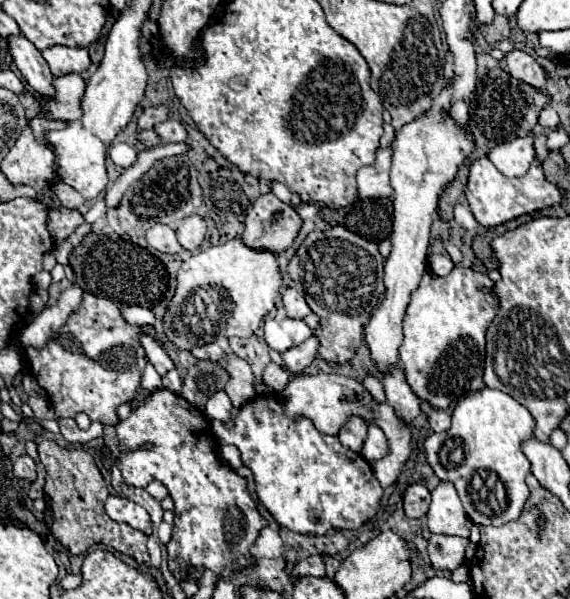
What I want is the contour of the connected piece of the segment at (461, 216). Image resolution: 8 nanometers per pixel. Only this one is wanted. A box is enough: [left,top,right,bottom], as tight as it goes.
[453,203,479,231]

